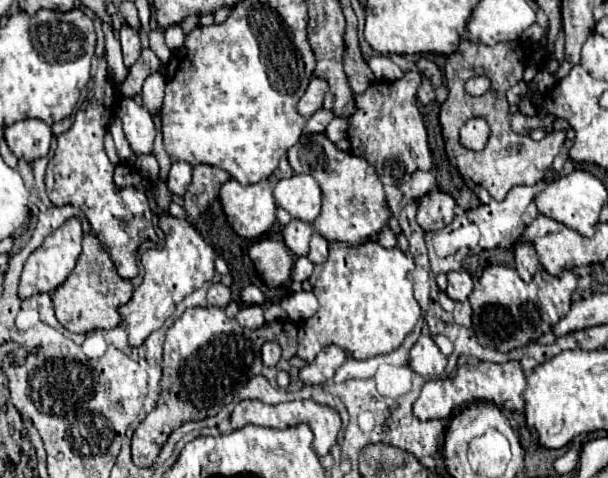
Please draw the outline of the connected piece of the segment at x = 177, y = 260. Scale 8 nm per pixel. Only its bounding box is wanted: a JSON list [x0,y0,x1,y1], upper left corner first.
[119,213,215,347]

